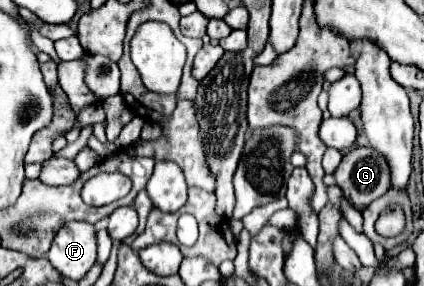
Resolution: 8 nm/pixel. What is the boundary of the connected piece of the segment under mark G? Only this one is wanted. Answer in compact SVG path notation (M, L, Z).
M353 148L347 152L333 176L347 202L357 210L365 210L389 190L389 166L371 148Z

